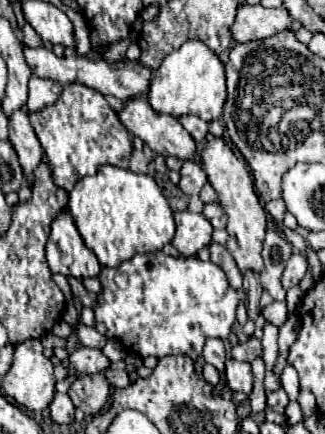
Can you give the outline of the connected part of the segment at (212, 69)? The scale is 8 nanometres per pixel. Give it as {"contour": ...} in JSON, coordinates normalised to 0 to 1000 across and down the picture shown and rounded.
{"contour":[[[575,92],[551,115],[502,134],[495,152],[471,166],[465,198],[452,207],[452,235],[489,263],[526,263],[538,272],[600,263],[631,281],[680,272],[686,240],[698,230],[692,161],[668,124],[655,124],[618,92]]]}

